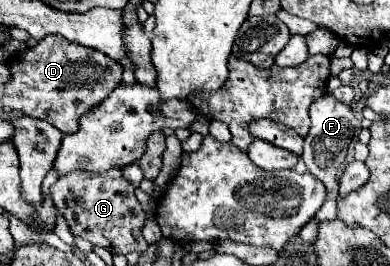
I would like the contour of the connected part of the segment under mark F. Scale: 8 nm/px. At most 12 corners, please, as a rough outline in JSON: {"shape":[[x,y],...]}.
{"shape":[[331,93],[309,107],[303,161],[327,199],[299,231],[313,243],[318,225],[337,218],[339,183],[353,111]]}

